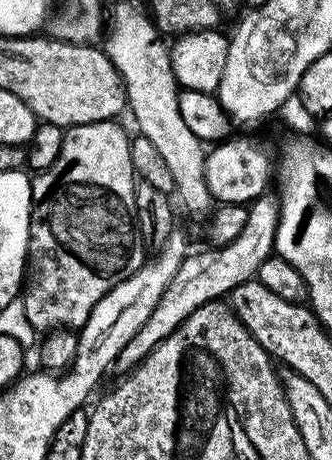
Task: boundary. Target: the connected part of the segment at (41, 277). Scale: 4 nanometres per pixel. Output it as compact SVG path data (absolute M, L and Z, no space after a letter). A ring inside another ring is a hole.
M97 121L96 123L88 123L87 125L75 125L65 130L62 139L62 146L60 147L60 153L58 155L58 158L55 159L55 161L52 163L50 167L41 170L41 172L39 172L37 176L35 176L33 180L31 180L30 182L30 252L28 254L28 264L24 274L24 292L21 294L20 298L23 303L24 311L26 312L28 323L31 324L31 327L33 327L35 331L42 331L42 329L44 329L43 331L81 330L82 325L88 319L88 315L92 311L92 307L96 307L96 303L100 303L100 299L104 295L108 295L108 291L112 291L112 287L116 287L116 283L120 283L123 277L127 276L128 270L131 268L130 256L132 256L134 253L134 241L136 242L136 226L134 224L134 214L132 212L132 202L134 200L134 186L136 184L136 174L134 171L132 159L130 158L130 143L131 143L131 138L129 136L126 137L125 131L122 130L121 127L118 126L118 123L115 123L114 121Z

